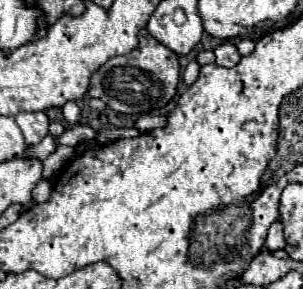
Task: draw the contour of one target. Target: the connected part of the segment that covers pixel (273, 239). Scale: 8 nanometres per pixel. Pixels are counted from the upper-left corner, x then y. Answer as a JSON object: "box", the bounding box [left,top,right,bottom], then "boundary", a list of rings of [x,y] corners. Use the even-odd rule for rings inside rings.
{"box":[265,221,285,251],"boundary":[[[277,221],[277,223],[271,225],[269,235],[267,235],[267,241],[265,241],[265,247],[267,247],[269,251],[285,249],[285,239],[283,239],[283,225],[281,225],[281,221]]]}

